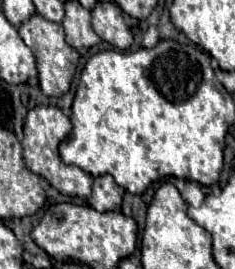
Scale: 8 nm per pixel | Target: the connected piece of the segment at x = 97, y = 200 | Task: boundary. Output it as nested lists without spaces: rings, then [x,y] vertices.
[[[103,175],[93,183],[93,195],[89,197],[89,205],[95,211],[119,211],[121,209],[121,193],[113,177]]]

